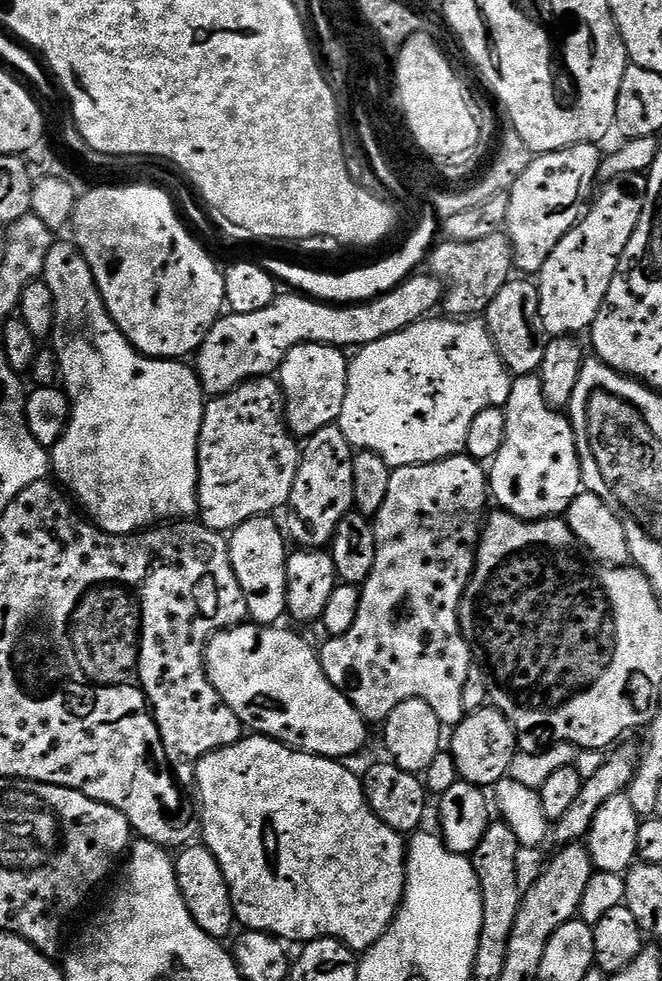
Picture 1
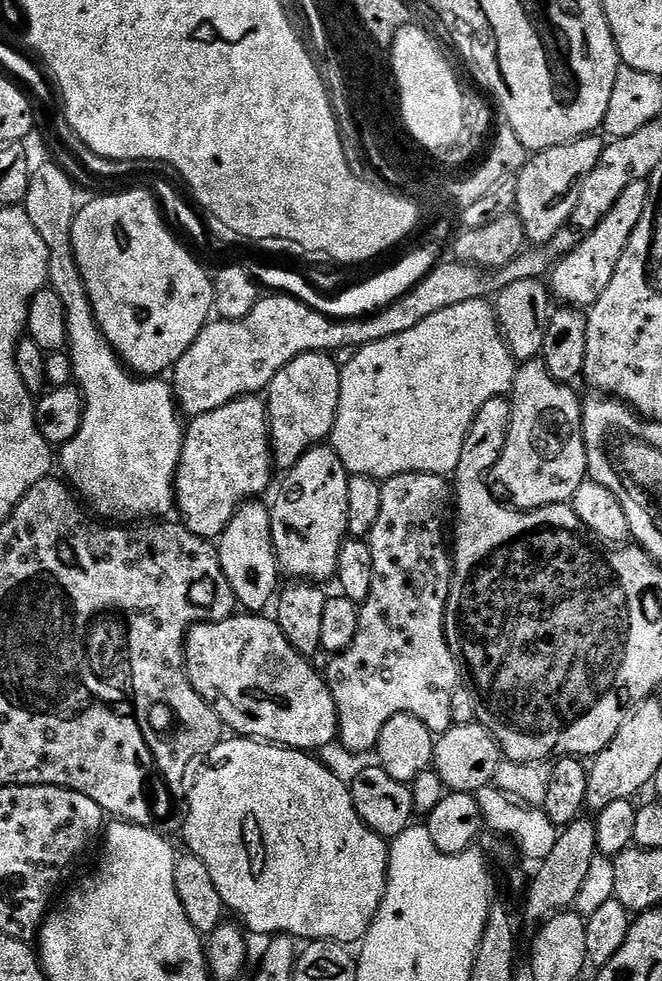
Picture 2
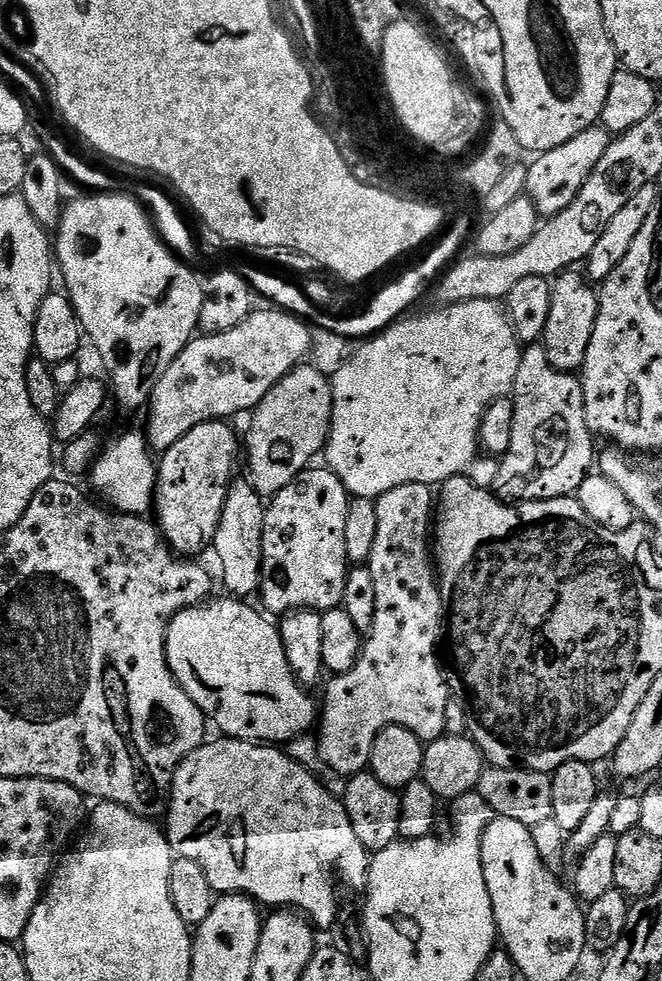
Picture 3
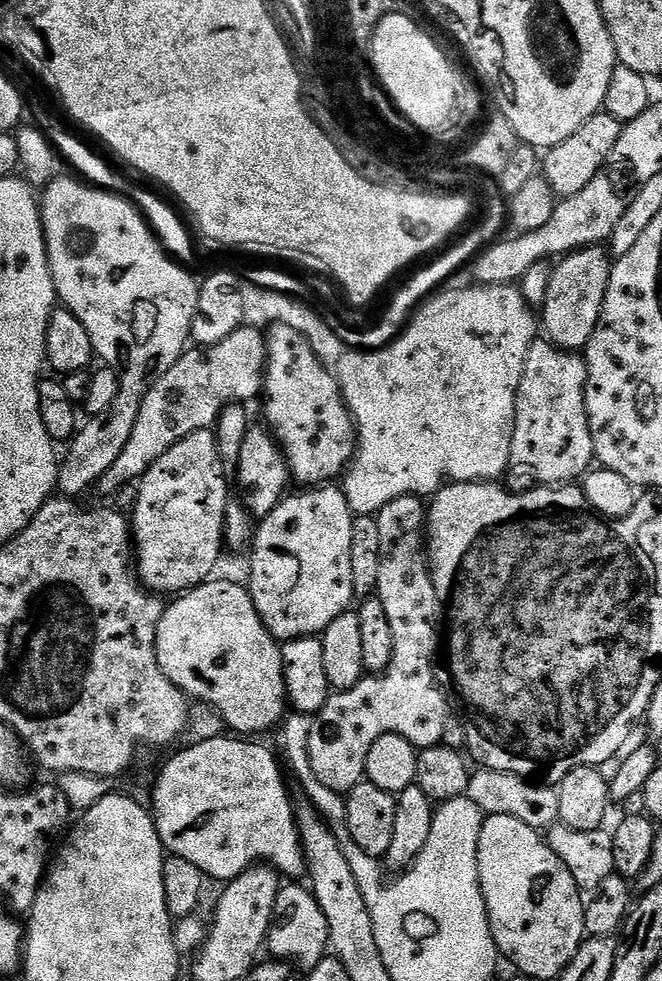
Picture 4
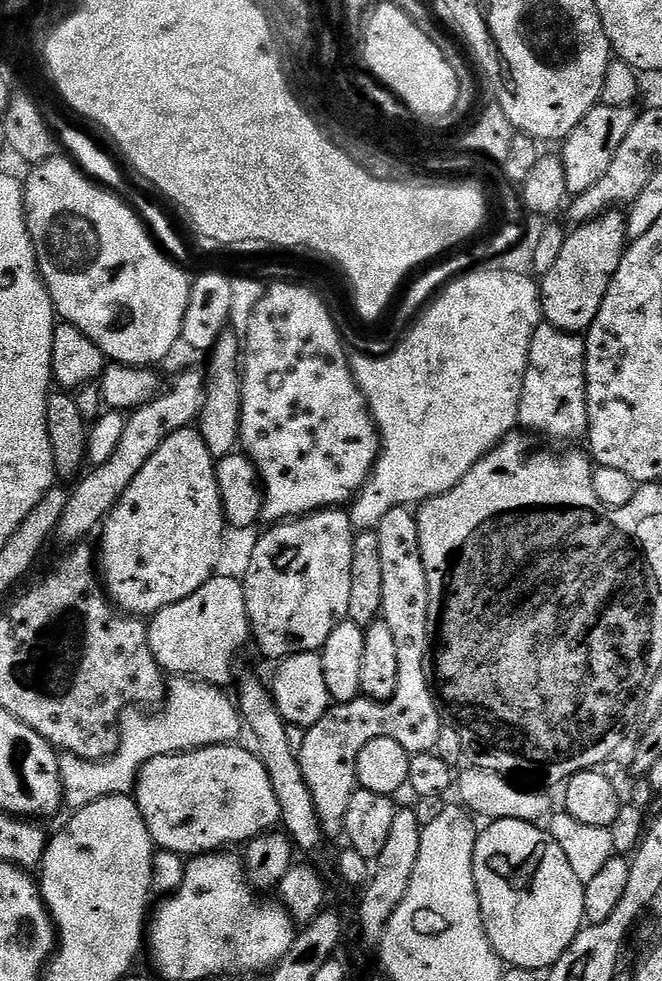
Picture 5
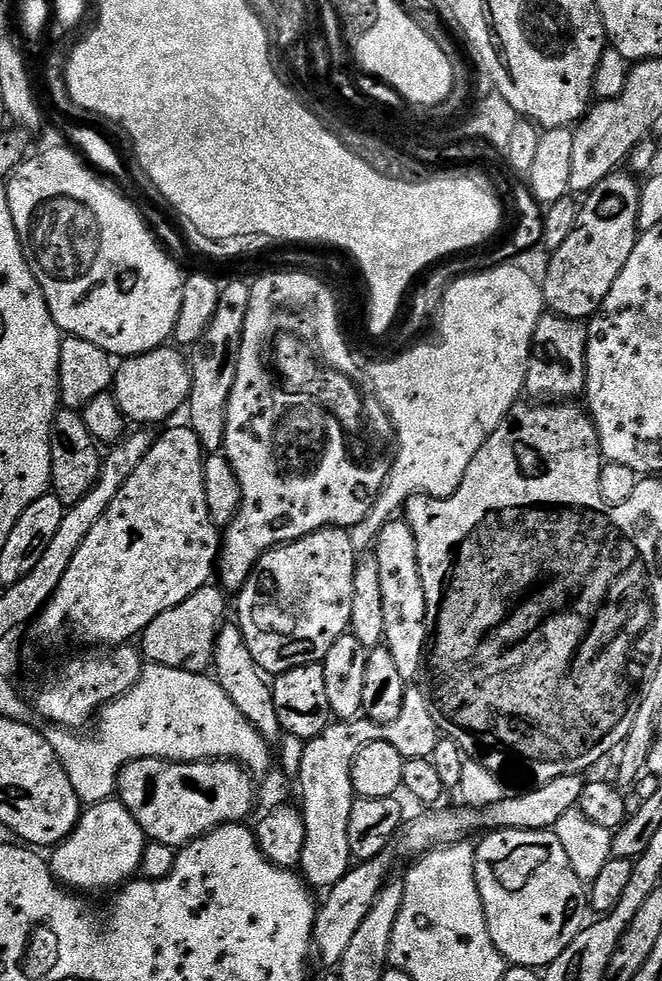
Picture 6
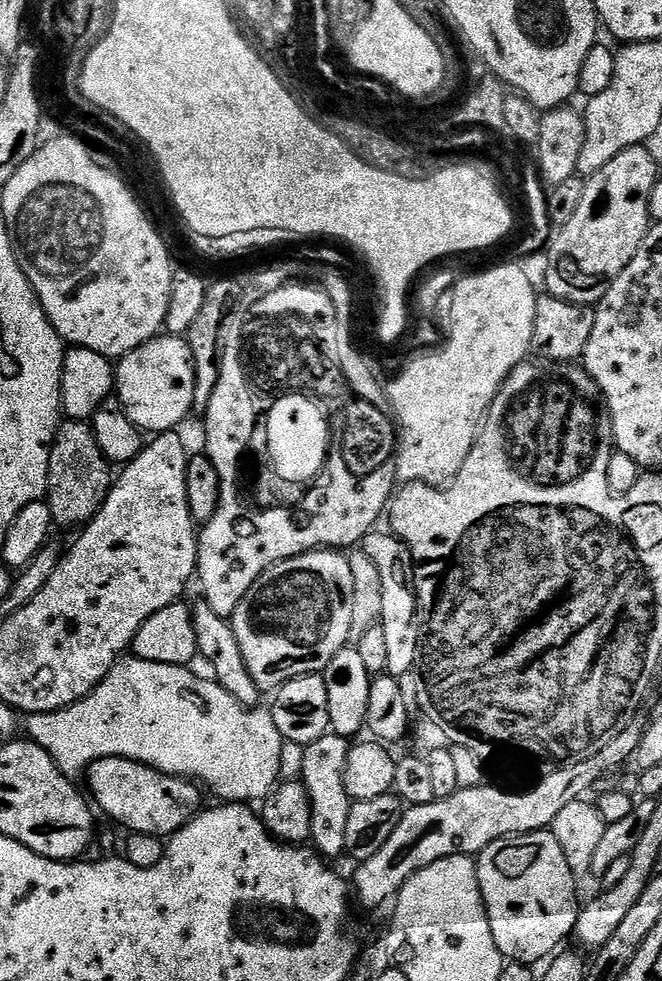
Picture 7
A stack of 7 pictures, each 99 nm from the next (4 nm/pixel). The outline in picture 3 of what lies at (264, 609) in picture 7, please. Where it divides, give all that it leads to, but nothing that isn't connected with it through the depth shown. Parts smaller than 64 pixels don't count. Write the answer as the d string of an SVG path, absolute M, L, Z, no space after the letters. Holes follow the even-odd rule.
M327 466L316 467L309 467L297 480L290 482L286 490L271 497L267 505L258 596L264 599L263 607L269 613L311 610L323 614L344 603L346 578L350 571L350 561L346 554L346 514L350 497L338 474L334 474Z

